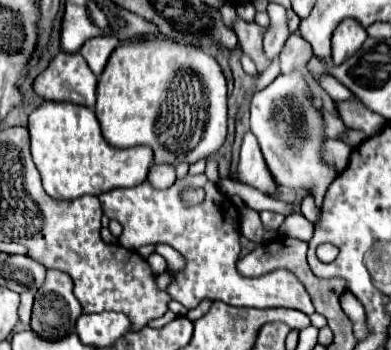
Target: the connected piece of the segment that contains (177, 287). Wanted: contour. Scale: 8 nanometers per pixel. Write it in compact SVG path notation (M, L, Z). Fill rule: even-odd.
M187 174L185 178L179 178L171 188L165 190L157 190L151 186L151 182L143 182L133 188L115 188L109 192L109 196L115 196L111 202L117 208L113 210L105 208L105 194L101 194L99 200L103 204L105 216L117 220L123 226L123 234L119 236L119 244L123 248L137 250L143 244L165 242L185 258L183 270L167 270L173 276L167 294L173 300L181 302L187 310L197 308L203 300L221 300L231 306L247 308L295 308L309 316L315 312L307 290L303 288L299 278L289 270L273 270L259 278L245 278L239 274L239 210L223 192L217 190L217 186L205 174ZM185 186L203 188L205 202L201 206L185 208L179 198Z

